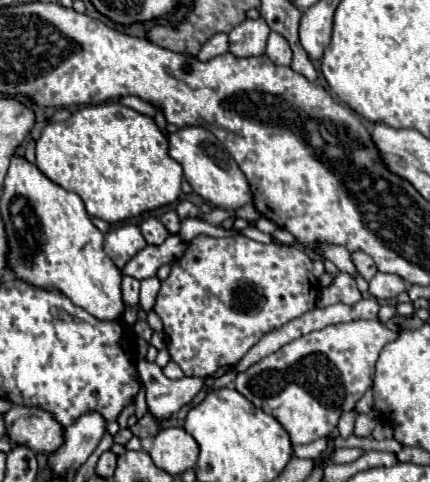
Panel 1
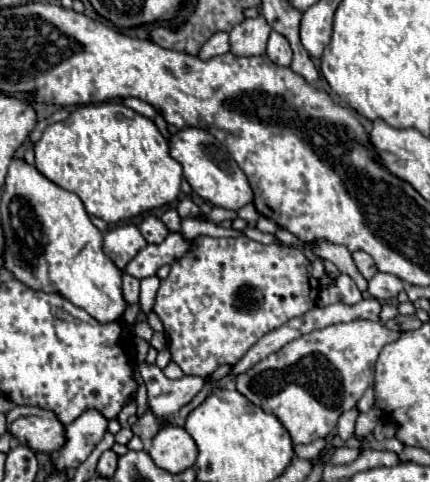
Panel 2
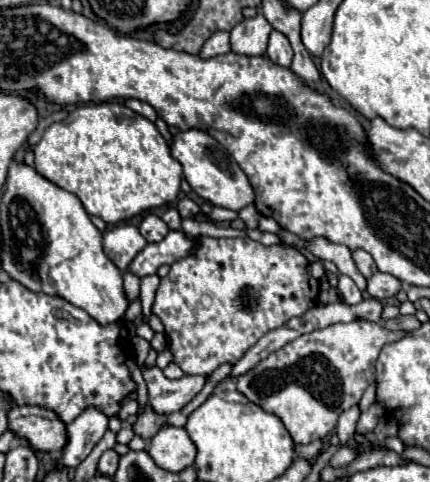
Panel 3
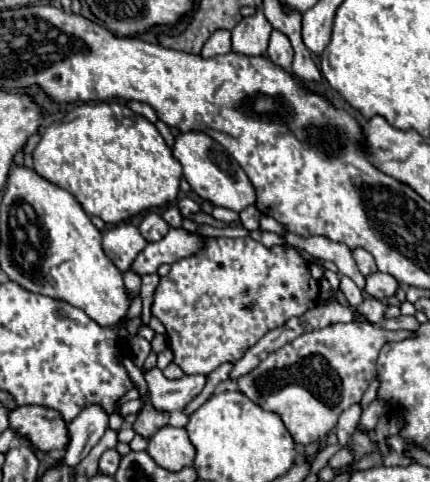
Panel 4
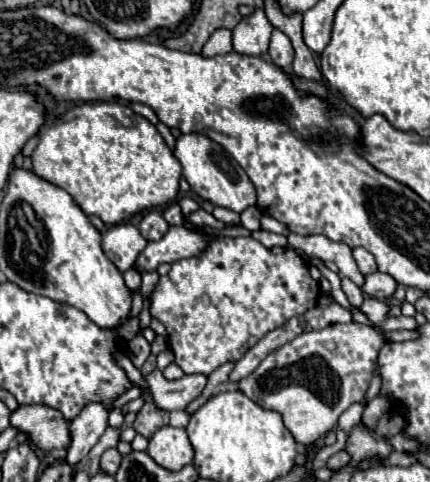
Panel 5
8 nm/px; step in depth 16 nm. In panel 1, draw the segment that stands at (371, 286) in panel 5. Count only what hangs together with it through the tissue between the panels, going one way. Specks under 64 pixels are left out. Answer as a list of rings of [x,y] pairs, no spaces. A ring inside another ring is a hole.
[[[378,272],[372,280],[370,280],[370,294],[374,298],[396,298],[400,292],[406,292],[408,286],[406,282],[396,276],[396,274],[384,274],[384,272]]]

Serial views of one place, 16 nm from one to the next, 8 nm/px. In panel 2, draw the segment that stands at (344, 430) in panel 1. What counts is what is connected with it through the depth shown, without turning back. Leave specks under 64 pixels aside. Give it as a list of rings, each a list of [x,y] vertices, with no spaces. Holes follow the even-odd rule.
[[[352,408],[348,412],[344,412],[338,420],[338,436],[342,440],[348,440],[352,434],[354,434],[354,424],[356,424],[356,418],[358,418],[358,410]]]

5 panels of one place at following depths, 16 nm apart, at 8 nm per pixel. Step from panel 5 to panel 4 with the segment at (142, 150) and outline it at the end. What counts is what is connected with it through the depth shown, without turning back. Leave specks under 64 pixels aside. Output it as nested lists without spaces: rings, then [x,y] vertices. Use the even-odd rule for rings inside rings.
[[[120,102],[80,104],[68,112],[64,120],[50,124],[34,148],[34,170],[52,184],[74,194],[86,214],[98,216],[106,224],[118,224],[144,210],[174,202],[182,178],[182,166],[172,156],[172,150],[156,126]]]

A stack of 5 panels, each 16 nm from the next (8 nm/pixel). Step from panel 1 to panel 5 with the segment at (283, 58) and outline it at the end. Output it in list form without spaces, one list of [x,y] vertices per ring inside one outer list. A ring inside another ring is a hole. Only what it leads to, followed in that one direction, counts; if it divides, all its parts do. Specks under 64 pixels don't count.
[[[274,30],[272,38],[270,38],[270,48],[268,48],[268,56],[272,58],[272,62],[284,70],[292,70],[292,60],[294,60],[294,48],[290,44],[290,38],[280,32]]]

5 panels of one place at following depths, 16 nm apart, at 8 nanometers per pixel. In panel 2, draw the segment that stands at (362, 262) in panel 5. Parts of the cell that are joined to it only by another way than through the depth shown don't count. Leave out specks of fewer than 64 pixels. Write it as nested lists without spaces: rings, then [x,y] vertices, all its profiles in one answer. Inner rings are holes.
[[[362,250],[354,252],[354,254],[352,254],[352,260],[354,260],[358,272],[360,272],[366,280],[370,280],[370,278],[378,272],[378,270],[376,270],[376,264],[374,264],[374,260],[372,260],[372,256],[366,254],[366,252],[362,252]]]

